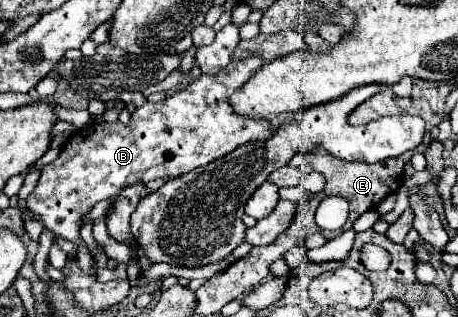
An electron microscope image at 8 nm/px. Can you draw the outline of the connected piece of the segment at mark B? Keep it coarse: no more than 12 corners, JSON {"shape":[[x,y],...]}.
{"shape":[[261,59],[231,61],[77,131],[27,197],[79,245],[97,201],[177,177],[271,135],[229,97]]}

